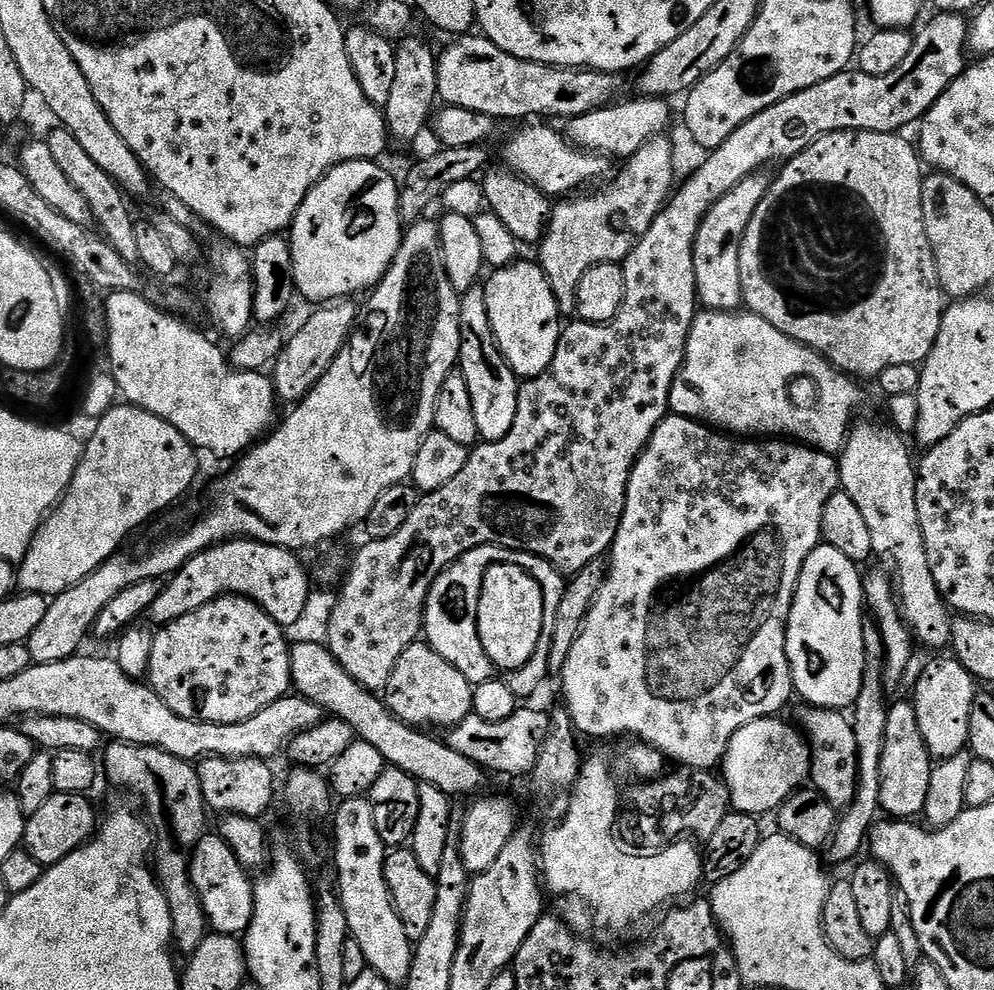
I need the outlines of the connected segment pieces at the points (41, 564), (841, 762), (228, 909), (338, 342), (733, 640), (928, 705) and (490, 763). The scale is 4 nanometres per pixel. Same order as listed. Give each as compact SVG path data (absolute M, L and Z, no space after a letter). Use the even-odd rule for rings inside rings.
M120 402L110 407L104 416L95 421L94 426L96 429L88 444L86 440L83 445L76 473L64 497L44 517L30 542L30 550L19 561L16 586L20 592L55 598L70 590L98 570L98 566L102 566L111 556L117 555L123 549L120 547L124 539L135 528L142 527L147 520L166 511L175 500L182 499L196 480L197 449L163 418L133 404Z
M804 706L801 709L798 727L812 749L811 783L815 791L821 792L826 802L830 802L830 806L846 810L854 802L858 766L858 738L854 738L852 721L843 711L835 708Z
M205 834L192 851L188 869L190 882L194 882L194 890L198 890L209 929L218 934L243 937L250 926L250 918L254 916L254 880L242 862L238 862L234 850L230 850L219 834Z
M344 300L317 309L298 332L287 337L280 357L270 372L277 401L284 403L285 400L288 406L295 405L307 396L322 378L322 374L330 370L334 358L338 358L338 354L348 343L348 337L358 320L358 308L352 303L354 302Z
M670 414L654 430L644 453L638 458L634 470L628 479L628 489L626 490L626 506L622 514L622 522L618 526L618 534L614 538L610 549L610 557L607 561L608 574L604 577L602 586L598 590L598 598L594 598L594 606L590 606L590 614L586 614L584 624L580 627L578 638L574 642L574 647L570 650L570 658L566 658L566 666L558 673L558 680L564 687L563 707L568 709L570 718L574 722L577 733L588 736L632 736L639 743L648 744L651 748L656 748L669 761L677 760L677 765L686 768L703 768L712 770L723 761L726 750L730 746L730 738L742 730L750 722L760 720L763 716L776 716L788 704L788 699L793 699L794 689L792 687L792 671L790 662L786 654L786 630L788 629L788 615L792 609L792 599L798 586L798 578L802 574L802 566L806 558L814 549L822 543L820 527L822 526L822 510L826 510L826 502L840 488L840 466L835 455L820 452L816 448L807 447L799 442L785 442L780 438L733 438L723 431L717 430L701 421L692 420L688 416L677 416Z
M955 658L932 660L920 672L916 680L916 713L918 730L926 742L928 752L937 761L950 758L969 747L970 716L978 691L977 681Z
M524 706L517 707L516 712L506 718L506 722L486 722L473 714L447 729L446 743L458 754L462 754L462 758L470 758L470 762L489 773L501 772L504 776L527 777L536 766L536 754L548 734L549 719L547 711L535 712Z

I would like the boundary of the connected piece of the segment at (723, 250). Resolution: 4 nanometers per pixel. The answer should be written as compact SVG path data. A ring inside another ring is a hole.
M763 171L755 172L753 176L742 178L730 190L730 194L722 194L718 202L706 214L702 226L698 226L698 234L694 238L694 274L696 275L696 295L699 303L705 309L713 312L736 312L744 304L744 291L742 290L742 274L740 273L740 255L742 254L742 238L746 234L746 226L750 226L750 218L754 218L754 210L766 198L769 177L764 177Z

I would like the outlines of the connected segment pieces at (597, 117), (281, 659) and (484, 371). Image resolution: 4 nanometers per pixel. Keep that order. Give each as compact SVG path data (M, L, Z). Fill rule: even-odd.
M635 98L636 100L628 100L625 104L621 102L613 102L607 108L596 108L592 112L587 112L581 116L573 116L567 121L566 136L571 143L577 148L585 152L595 152L596 155L605 158L613 158L612 156L620 156L619 158L627 158L639 150L646 142L650 142L655 136L661 135L665 131L664 127L668 124L672 112L668 109L669 101L664 98Z
M220 596L194 610L194 614L186 614L186 618L178 618L156 632L146 680L158 698L182 718L215 724L242 722L289 695L293 687L290 640L284 636L287 636L285 629L250 598Z
M477 286L463 293L460 297L460 359L458 370L466 378L466 387L470 389L470 402L474 402L474 418L478 421L480 440L491 442L506 438L510 434L510 426L514 426L514 414L518 414L518 394L521 381L516 372L506 362L498 342L494 338L494 330L490 326L490 318L486 310L486 294L483 287Z

